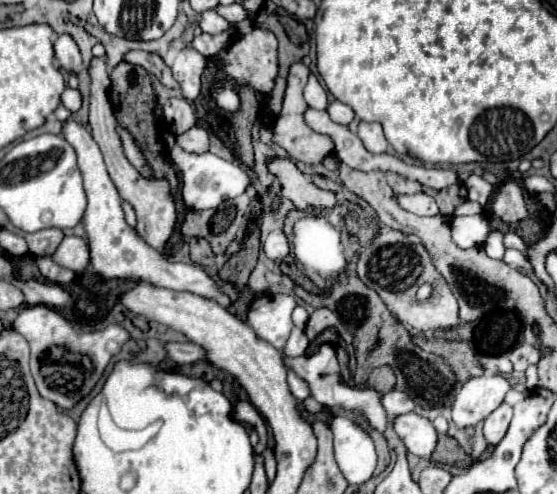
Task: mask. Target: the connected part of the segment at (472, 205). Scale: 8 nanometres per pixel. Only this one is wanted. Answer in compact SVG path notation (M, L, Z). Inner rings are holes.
M467 200L467 202L463 202L463 204L451 214L451 218L453 218L453 216L465 216L465 214L481 214L481 212L483 212L481 204Z

